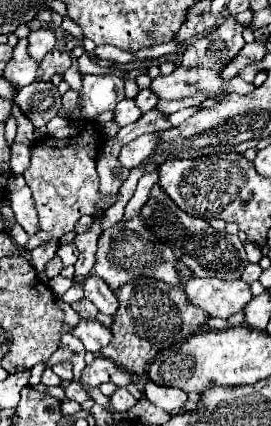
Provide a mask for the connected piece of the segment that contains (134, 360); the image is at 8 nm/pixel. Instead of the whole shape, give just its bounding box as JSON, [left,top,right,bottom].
[100,278,208,376]

